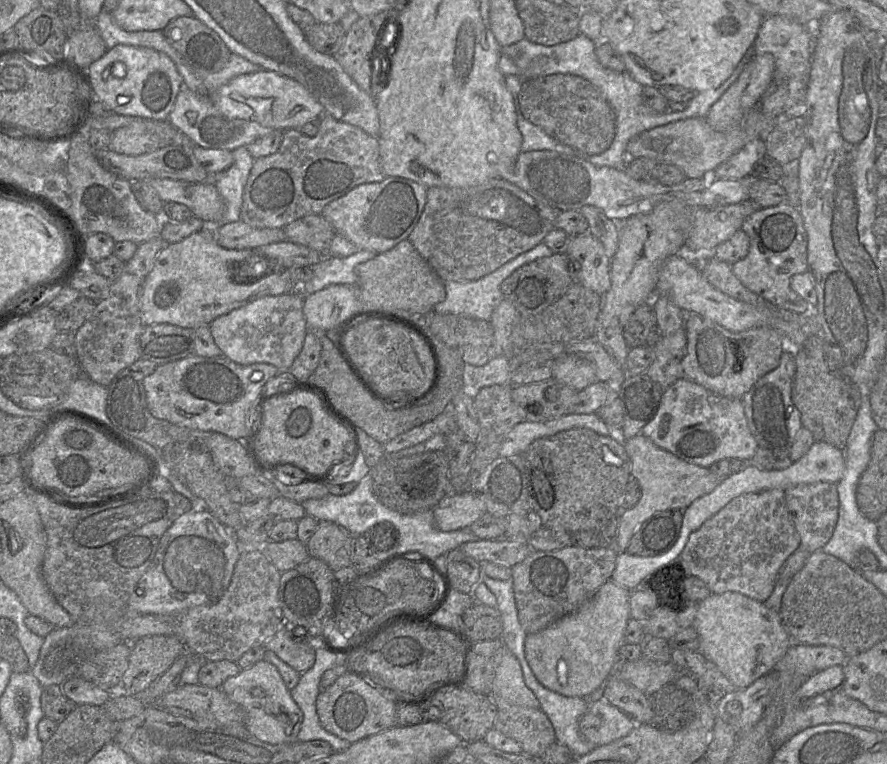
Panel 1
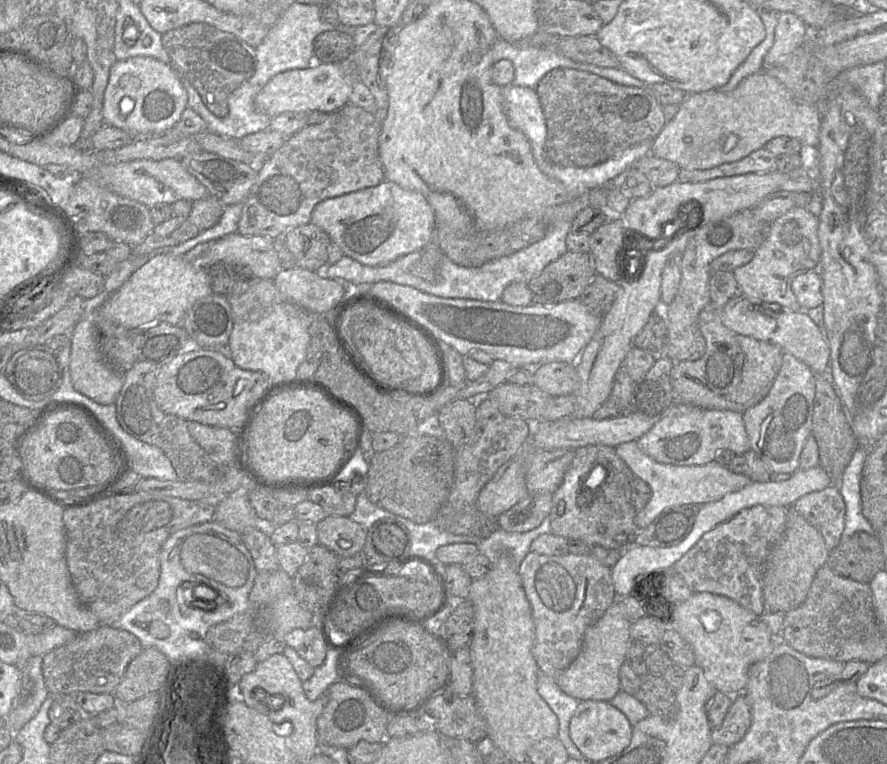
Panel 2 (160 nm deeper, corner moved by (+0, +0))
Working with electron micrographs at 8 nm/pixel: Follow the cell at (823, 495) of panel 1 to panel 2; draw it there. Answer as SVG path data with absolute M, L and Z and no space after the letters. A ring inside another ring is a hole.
M836 485L802 496L793 508L821 533L828 550L839 545L845 526L846 507Z

